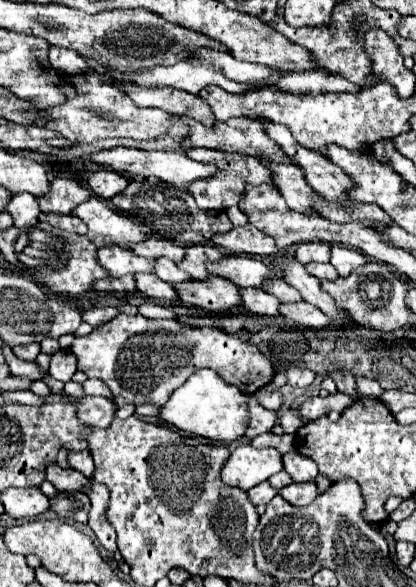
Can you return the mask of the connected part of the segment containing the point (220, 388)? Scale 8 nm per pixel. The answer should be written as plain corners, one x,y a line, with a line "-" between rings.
200,370
194,376
190,376
182,388
178,388
172,394
168,404
162,408
160,418
176,426
178,430
186,430
196,436
232,442
246,434
248,422
244,416
238,416
238,412
248,412
246,404
248,396
242,394
236,386
224,382
214,370

